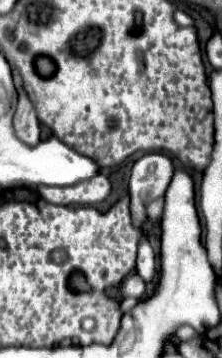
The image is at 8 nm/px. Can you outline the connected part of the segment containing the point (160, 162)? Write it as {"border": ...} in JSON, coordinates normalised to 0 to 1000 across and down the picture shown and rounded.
{"border":[[[662,427],[608,450],[581,500],[590,612],[617,640],[662,612],[662,573],[734,550],[779,489],[779,455],[734,427]]]}

